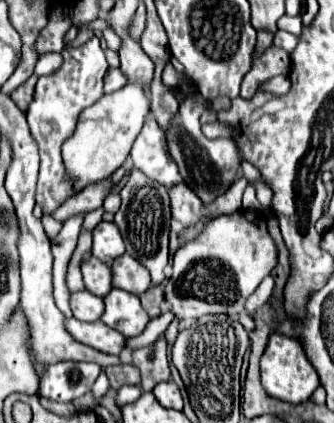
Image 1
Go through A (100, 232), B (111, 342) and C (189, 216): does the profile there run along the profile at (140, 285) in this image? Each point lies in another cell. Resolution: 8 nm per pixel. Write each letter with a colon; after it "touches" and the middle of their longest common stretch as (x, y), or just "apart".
A: touches (117, 257)
B: apart
C: apart

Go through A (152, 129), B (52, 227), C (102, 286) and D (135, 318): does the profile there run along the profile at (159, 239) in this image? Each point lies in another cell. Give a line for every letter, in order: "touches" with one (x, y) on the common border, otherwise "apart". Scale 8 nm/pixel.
A: touches (150, 177)
B: apart
C: apart
D: apart

